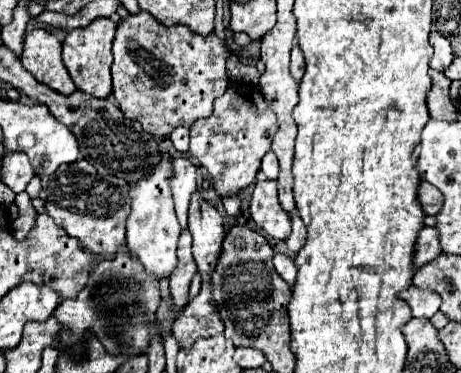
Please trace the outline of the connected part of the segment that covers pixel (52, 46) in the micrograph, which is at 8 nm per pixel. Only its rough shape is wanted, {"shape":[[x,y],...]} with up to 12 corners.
{"shape":[[42,28],[24,40],[20,60],[40,84],[70,96],[62,43]]}

